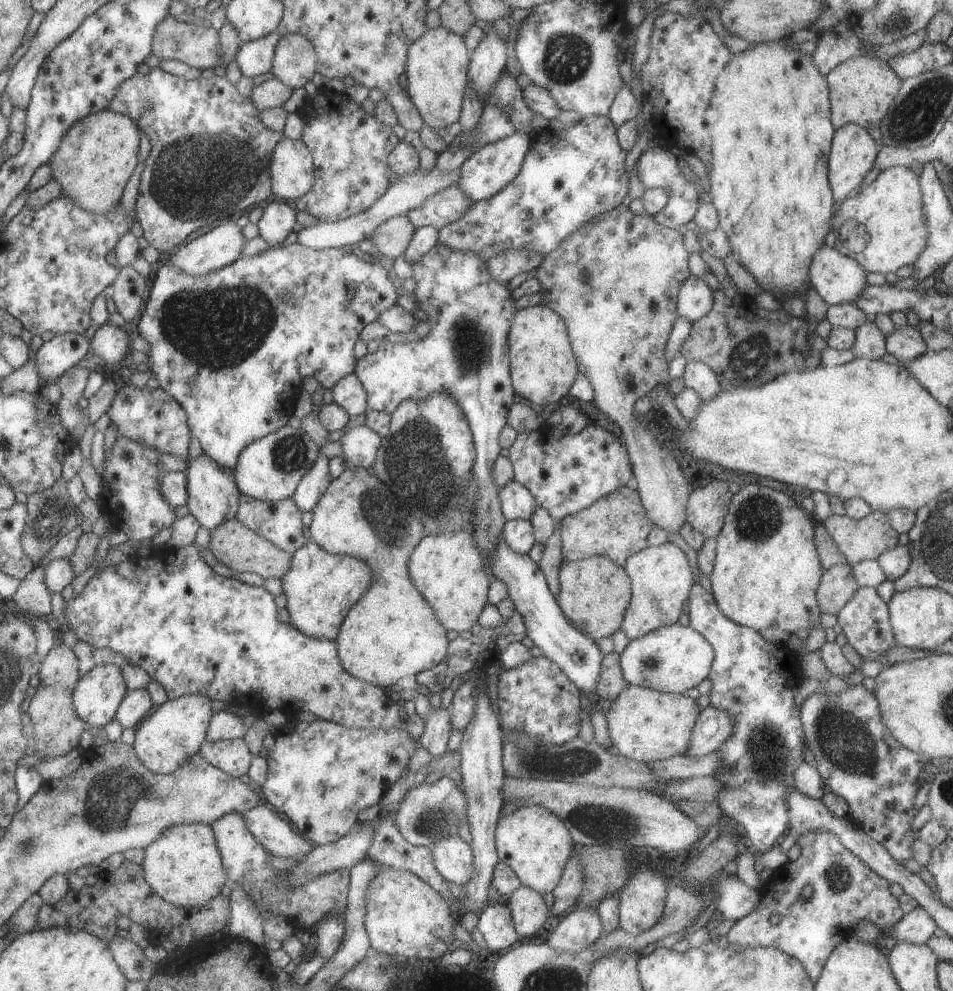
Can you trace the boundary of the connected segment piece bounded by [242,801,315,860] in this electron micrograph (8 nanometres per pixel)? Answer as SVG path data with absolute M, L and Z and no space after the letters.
M264 801L242 813L246 830L265 849L265 852L279 858L301 858L313 850L313 842L293 832L283 817L266 808Z

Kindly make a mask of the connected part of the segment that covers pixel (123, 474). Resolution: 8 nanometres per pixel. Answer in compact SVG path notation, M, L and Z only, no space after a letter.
M117 436L100 475L100 505L115 531L123 530L130 541L152 539L157 532L170 527L175 520L172 509L160 493L157 450L137 441Z

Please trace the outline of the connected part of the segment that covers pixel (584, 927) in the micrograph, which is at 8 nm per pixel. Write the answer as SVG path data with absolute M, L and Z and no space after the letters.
M593 907L577 908L559 920L546 943L556 951L576 953L602 933L602 922Z

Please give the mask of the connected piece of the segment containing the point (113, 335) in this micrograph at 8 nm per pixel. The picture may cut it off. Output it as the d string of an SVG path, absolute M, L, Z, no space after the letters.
M105 324L91 330L89 342L94 355L105 362L105 368L111 368L115 362L120 362L130 341L119 327Z

